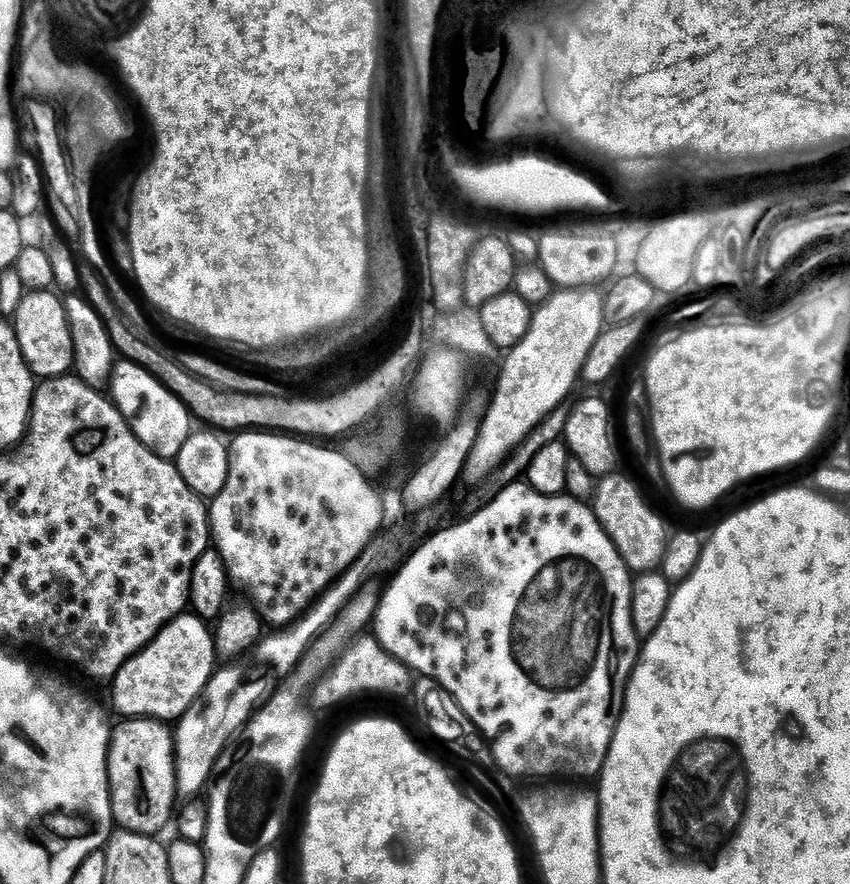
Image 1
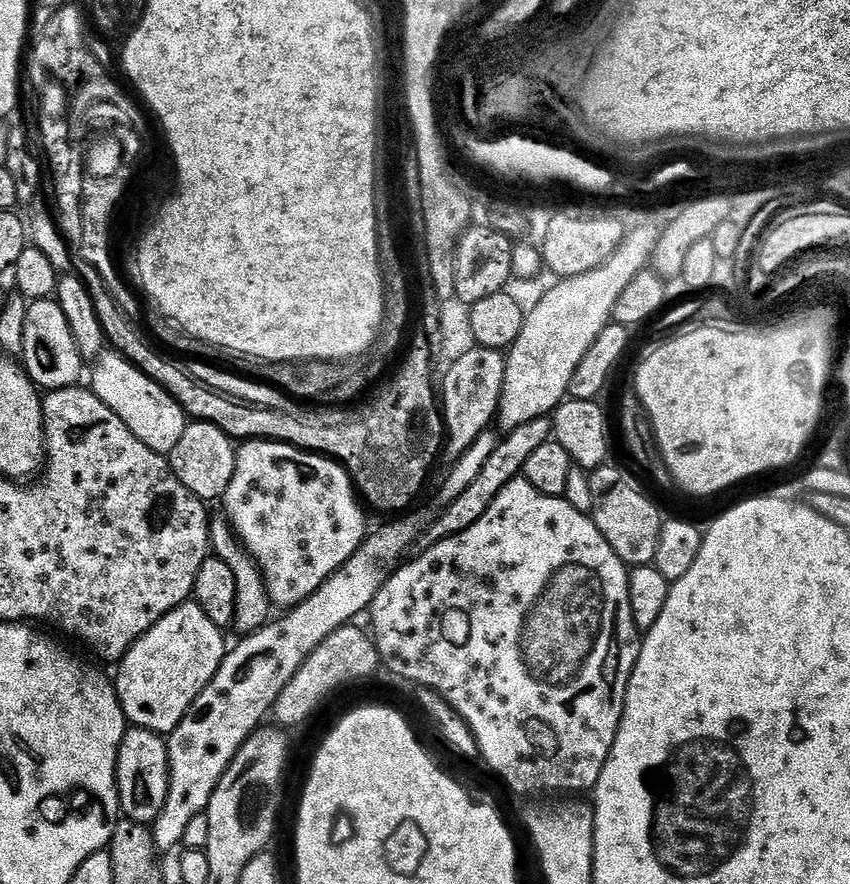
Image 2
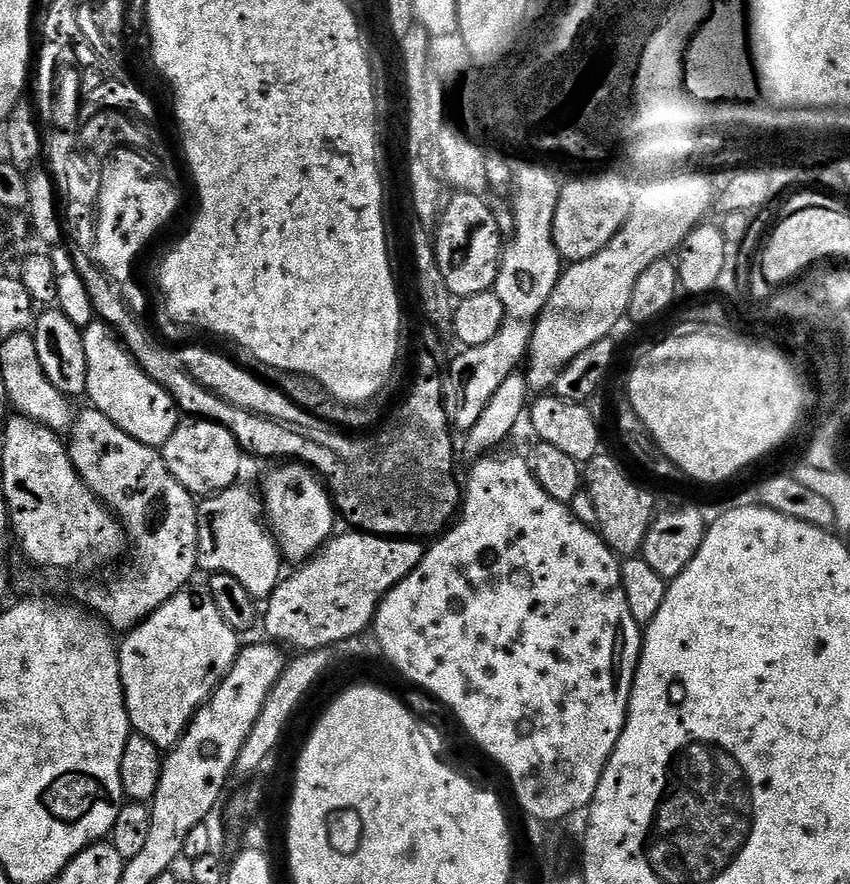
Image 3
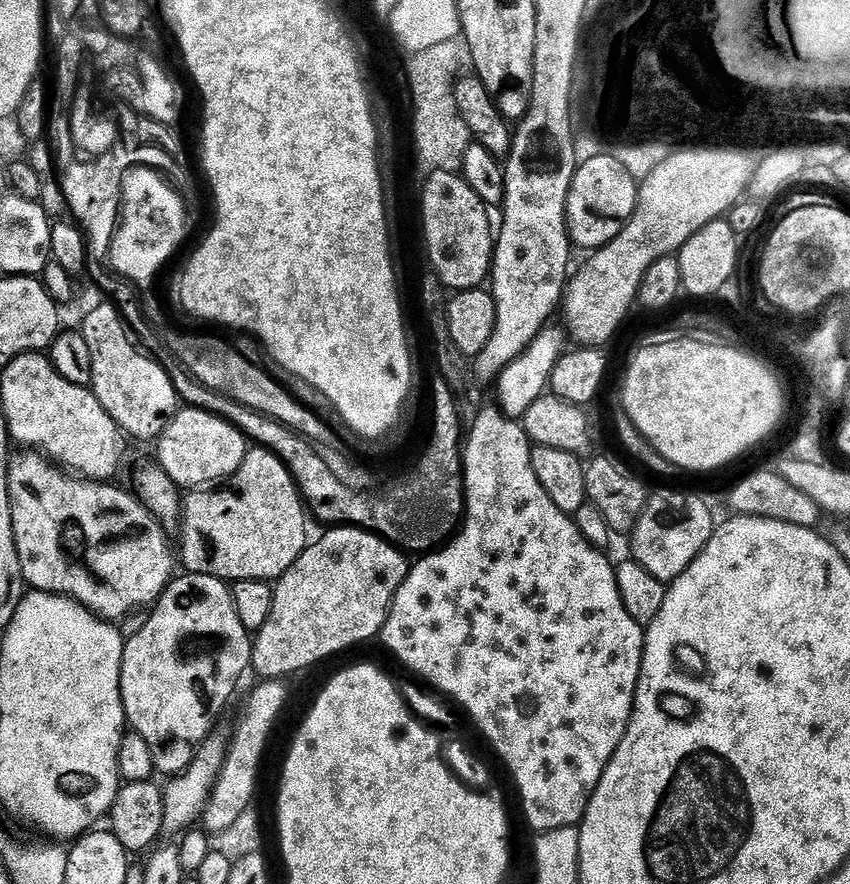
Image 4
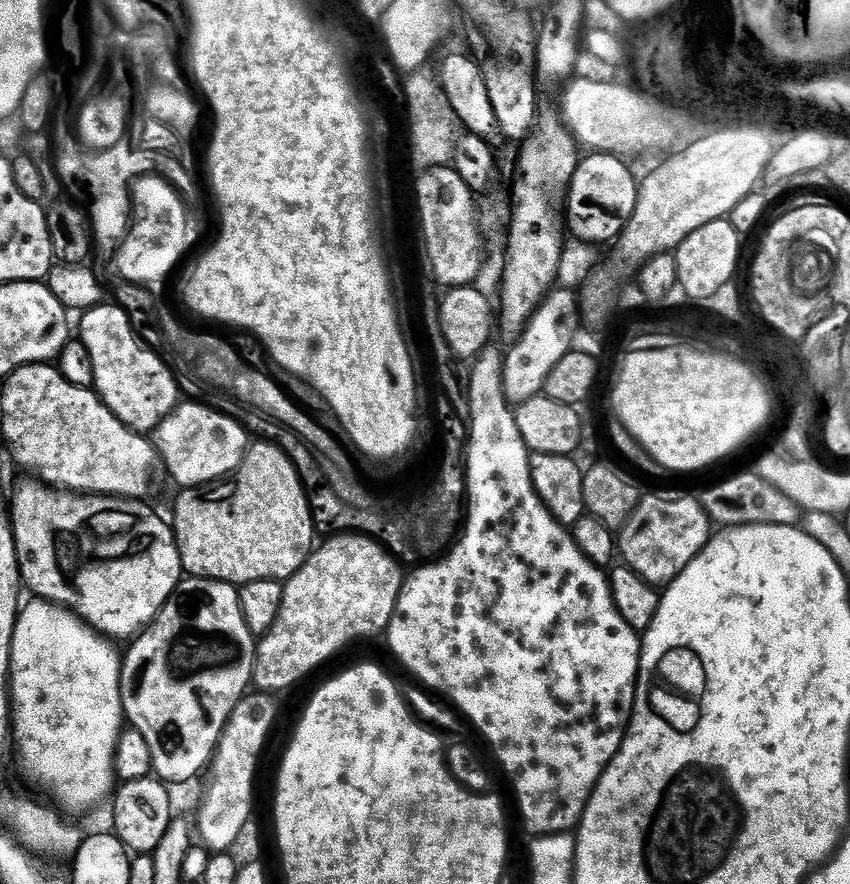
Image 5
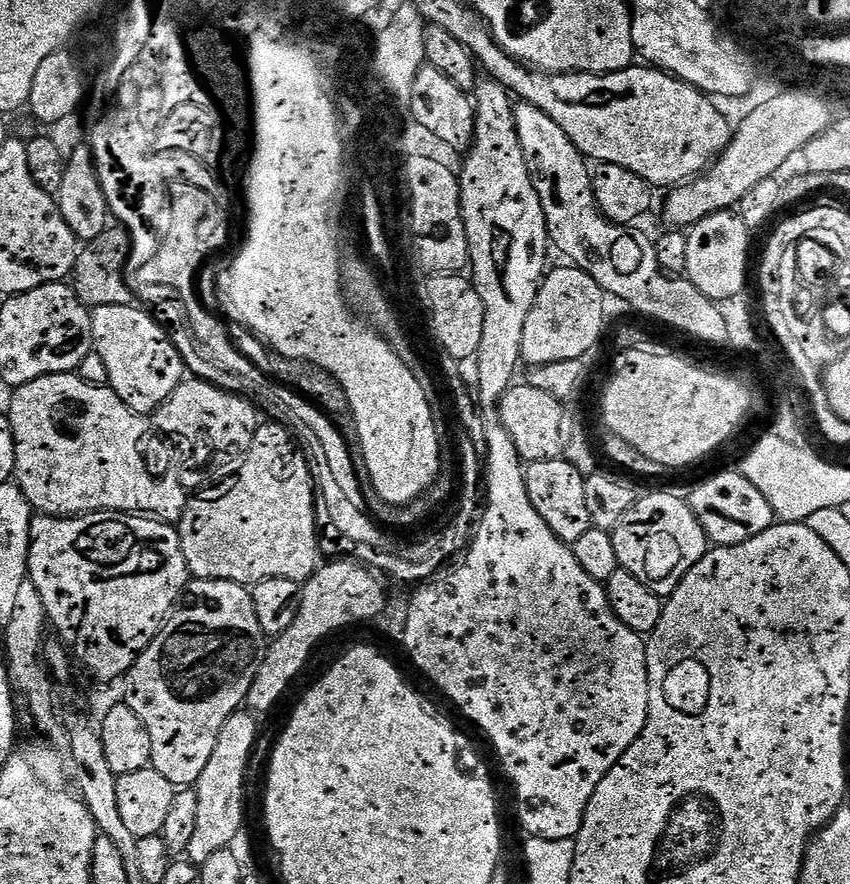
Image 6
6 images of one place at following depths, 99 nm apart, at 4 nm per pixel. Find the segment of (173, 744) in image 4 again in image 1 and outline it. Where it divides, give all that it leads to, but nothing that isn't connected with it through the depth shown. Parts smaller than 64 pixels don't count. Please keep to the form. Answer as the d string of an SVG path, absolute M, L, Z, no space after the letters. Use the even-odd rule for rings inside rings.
M195 614L179 616L118 670L110 684L112 704L124 718L179 721L184 711L203 697L204 687L217 668L213 629Z

